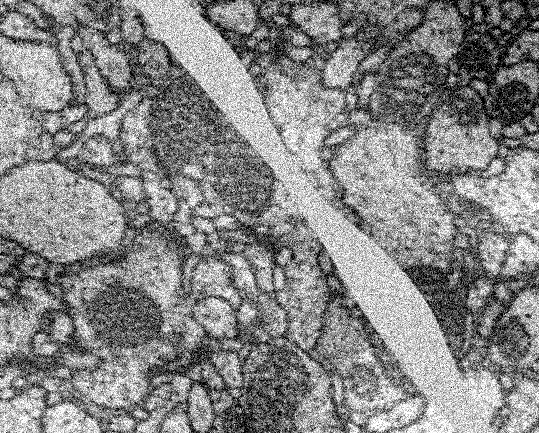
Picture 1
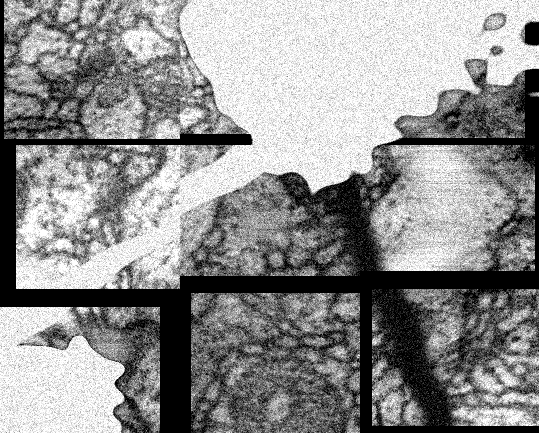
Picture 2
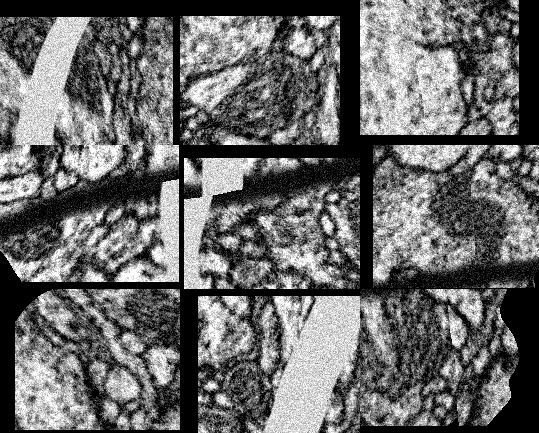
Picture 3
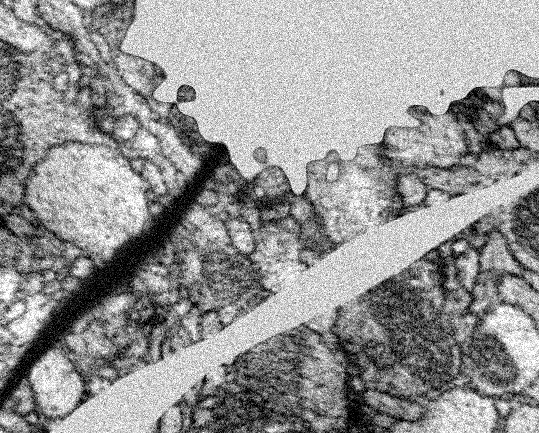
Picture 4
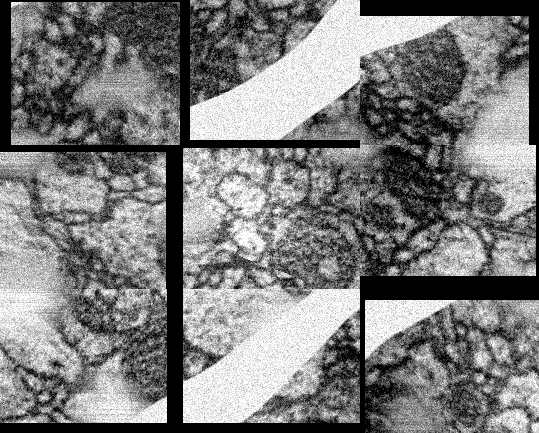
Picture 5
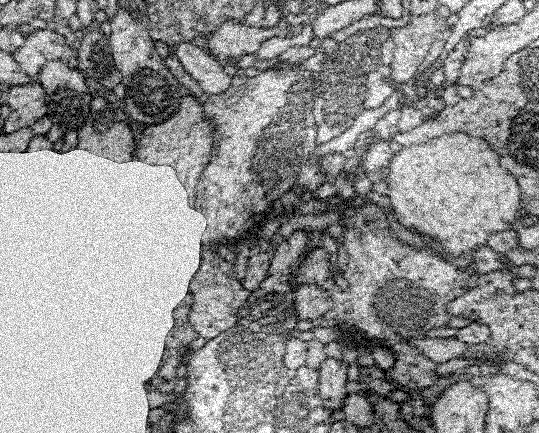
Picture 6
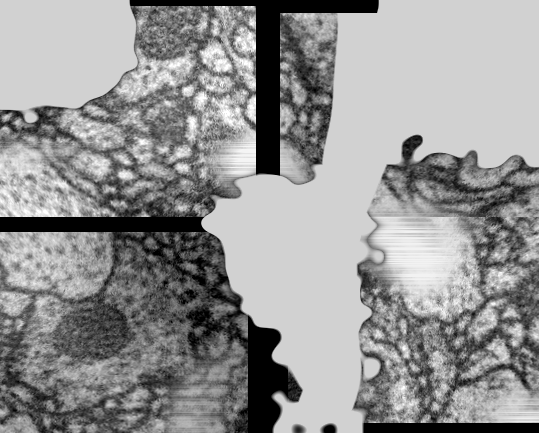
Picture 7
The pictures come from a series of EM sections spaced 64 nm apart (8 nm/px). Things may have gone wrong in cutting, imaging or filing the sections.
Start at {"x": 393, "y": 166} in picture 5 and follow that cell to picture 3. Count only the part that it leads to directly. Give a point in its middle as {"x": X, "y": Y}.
{"x": 293, "y": 238}

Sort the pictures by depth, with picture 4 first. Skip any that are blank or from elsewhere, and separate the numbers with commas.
4, 6, 1, 5, 2, 3, 7

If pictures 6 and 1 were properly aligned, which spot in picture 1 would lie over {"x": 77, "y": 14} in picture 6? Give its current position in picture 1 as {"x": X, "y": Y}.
{"x": 501, "y": 11}

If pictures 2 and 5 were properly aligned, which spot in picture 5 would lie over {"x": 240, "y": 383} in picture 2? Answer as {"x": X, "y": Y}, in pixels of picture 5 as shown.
{"x": 351, "y": 245}

